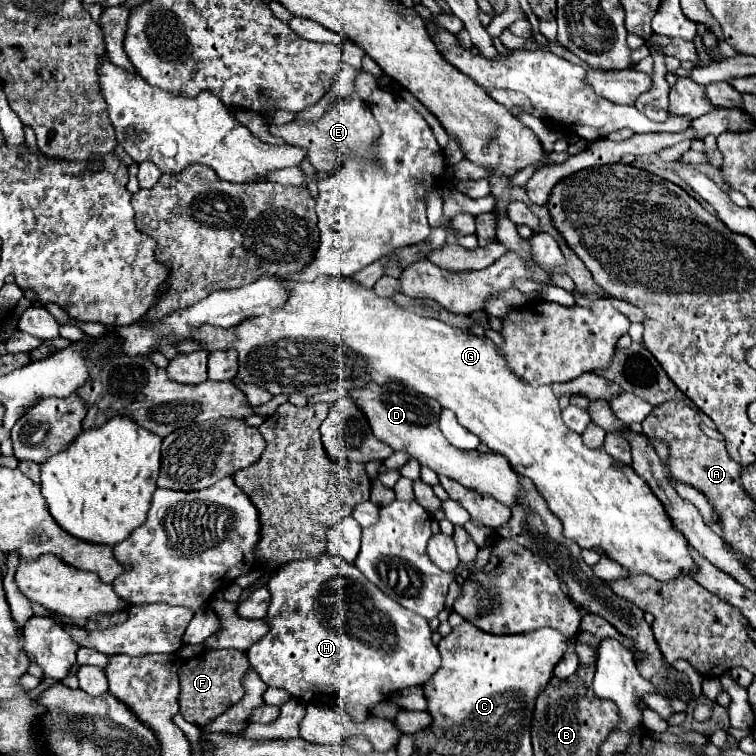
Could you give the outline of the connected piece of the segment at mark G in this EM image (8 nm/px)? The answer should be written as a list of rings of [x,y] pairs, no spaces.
[[[322,278],[322,280],[314,280],[314,282],[298,282],[298,284],[286,284],[286,304],[284,308],[274,310],[270,316],[254,316],[250,320],[242,320],[242,324],[236,324],[234,328],[214,328],[214,326],[202,326],[202,328],[194,328],[192,338],[206,350],[206,352],[214,352],[214,350],[230,350],[234,348],[238,352],[238,378],[246,384],[256,384],[260,388],[264,388],[270,394],[294,394],[294,392],[306,392],[308,396],[312,394],[320,394],[320,392],[328,392],[328,390],[336,390],[336,388],[364,388],[370,382],[376,384],[388,384],[388,382],[398,382],[398,384],[406,384],[408,388],[414,388],[416,392],[430,396],[434,400],[440,402],[442,408],[452,410],[458,416],[458,422],[468,428],[470,432],[474,432],[490,450],[506,456],[514,468],[516,474],[526,476],[534,482],[536,490],[544,496],[548,508],[560,518],[562,526],[564,526],[564,536],[572,538],[574,542],[578,542],[580,548],[604,548],[608,552],[608,558],[620,562],[622,566],[626,566],[630,570],[630,574],[650,574],[660,582],[666,582],[670,578],[676,578],[682,574],[682,568],[692,568],[694,562],[686,550],[686,540],[674,530],[674,526],[670,524],[664,506],[658,502],[658,498],[654,496],[654,492],[650,490],[650,486],[634,472],[632,466],[622,466],[616,464],[616,460],[610,460],[610,454],[604,448],[586,448],[586,444],[582,444],[582,436],[576,432],[570,432],[570,428],[566,428],[562,424],[562,410],[558,404],[558,396],[554,394],[554,390],[546,384],[540,386],[532,386],[530,382],[522,380],[520,376],[514,376],[510,372],[510,368],[506,368],[506,356],[502,356],[500,348],[494,346],[492,340],[484,338],[484,336],[474,336],[470,332],[470,328],[460,330],[456,326],[448,326],[442,320],[434,320],[434,318],[422,318],[402,306],[398,306],[392,298],[382,298],[374,292],[374,288],[366,288],[362,284],[358,284],[352,278]]]

